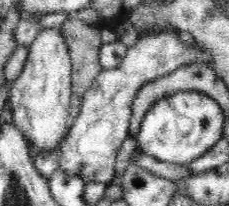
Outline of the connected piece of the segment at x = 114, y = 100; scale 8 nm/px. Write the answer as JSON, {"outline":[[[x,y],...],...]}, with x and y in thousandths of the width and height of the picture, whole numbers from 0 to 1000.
{"outline":[[[707,155],[607,180],[581,223],[559,228],[533,306],[507,335],[445,335],[428,379],[397,403],[393,432],[376,432],[376,451],[349,471],[349,534],[323,549],[293,655],[258,704],[253,820],[293,854],[341,854],[376,893],[419,879],[485,898],[502,854],[507,752],[533,714],[533,684],[563,660],[572,519],[594,451],[638,403],[721,374],[773,345],[795,316],[904,316],[908,296],[926,296],[917,252],[882,243],[856,209],[812,223],[777,160]]]}

